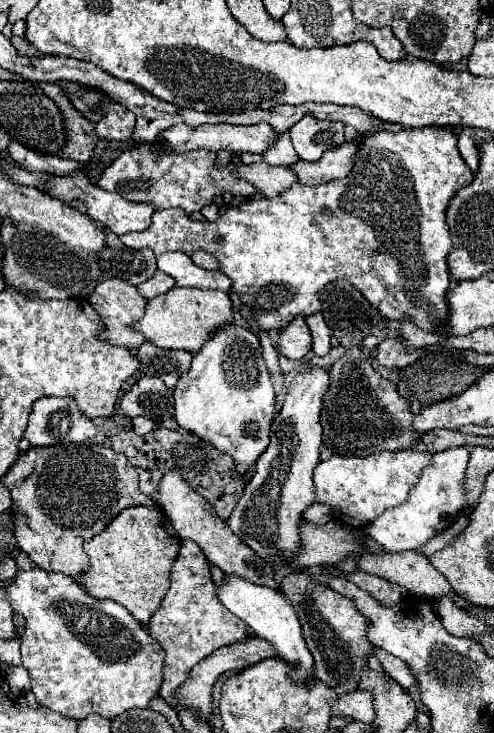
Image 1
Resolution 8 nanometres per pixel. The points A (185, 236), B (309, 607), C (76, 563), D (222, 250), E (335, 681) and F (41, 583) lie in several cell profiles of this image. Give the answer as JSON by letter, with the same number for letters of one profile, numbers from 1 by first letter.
{"A":1,"B":2,"C":3,"D":1,"E":2,"F":4}

